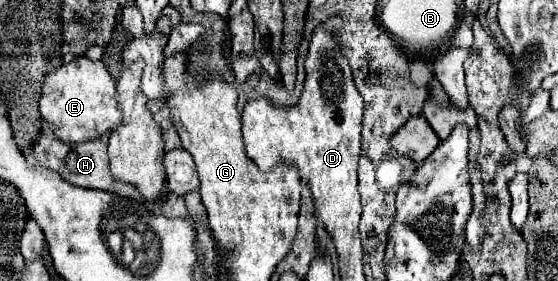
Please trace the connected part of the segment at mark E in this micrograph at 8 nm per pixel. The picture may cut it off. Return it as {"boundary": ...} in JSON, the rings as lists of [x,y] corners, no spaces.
{"boundary":[[[79,56],[55,72],[49,72],[39,100],[39,112],[41,118],[49,122],[53,134],[65,144],[103,138],[121,124],[115,82],[103,62],[91,62],[87,56]]]}

